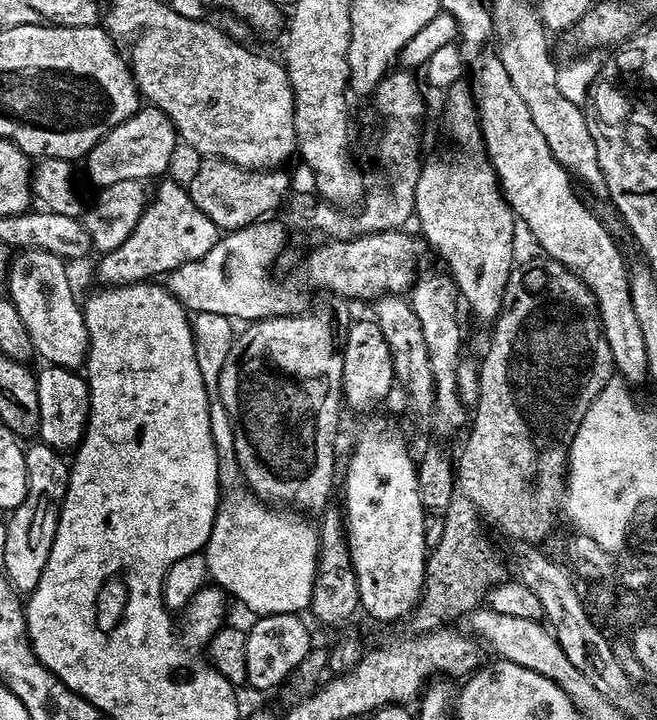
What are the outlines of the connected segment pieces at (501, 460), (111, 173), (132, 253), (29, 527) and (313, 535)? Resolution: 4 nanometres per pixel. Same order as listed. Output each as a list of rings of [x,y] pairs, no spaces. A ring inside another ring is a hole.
[[[543,254],[537,255],[537,257],[537,260],[528,260],[525,264],[517,263],[513,267],[510,278],[506,282],[506,290],[500,299],[500,312],[491,325],[491,328],[493,327],[492,341],[489,342],[488,349],[484,352],[484,361],[481,359],[478,364],[480,393],[478,394],[478,402],[474,406],[473,412],[476,413],[473,416],[471,413],[470,427],[467,429],[467,432],[469,431],[468,437],[464,440],[464,449],[461,450],[460,457],[457,458],[456,456],[454,460],[455,484],[453,494],[448,508],[442,513],[444,525],[440,528],[440,537],[437,538],[436,545],[433,548],[431,545],[426,556],[427,575],[424,577],[424,589],[420,595],[420,601],[416,603],[416,607],[412,609],[406,620],[406,625],[408,624],[409,633],[412,636],[425,636],[426,633],[434,632],[437,628],[452,622],[448,620],[454,620],[458,616],[460,618],[465,617],[469,612],[481,607],[487,601],[488,592],[505,579],[505,561],[504,564],[500,561],[499,554],[492,549],[491,542],[484,537],[484,528],[480,525],[480,516],[485,516],[490,523],[497,524],[506,535],[513,536],[511,539],[516,542],[540,542],[540,539],[551,530],[552,523],[556,520],[556,512],[558,516],[562,508],[565,480],[568,476],[568,450],[572,439],[596,395],[603,390],[614,376],[610,346],[606,346],[606,338],[600,329],[600,318],[596,314],[594,294],[586,286],[586,282],[582,282],[582,278],[578,278],[578,274],[574,274],[569,268],[562,266],[562,262],[552,260]]]
[[[155,106],[141,107],[140,111],[126,118],[126,122],[111,128],[88,151],[88,176],[96,183],[97,189],[114,186],[114,182],[123,180],[155,181],[163,177],[167,173],[164,171],[171,166],[172,159],[176,156],[176,144],[178,145],[176,127],[168,115]]]
[[[161,179],[155,185],[156,193],[153,196],[151,193],[145,203],[142,216],[138,218],[138,226],[130,230],[130,238],[126,238],[122,246],[99,257],[96,276],[101,280],[101,285],[143,284],[167,277],[169,272],[178,270],[178,266],[186,266],[186,262],[202,258],[202,254],[210,251],[220,239],[221,229],[210,222],[210,218],[206,218],[198,206],[194,206],[187,187],[168,179]]]
[[[32,442],[24,448],[24,461],[28,475],[26,498],[17,508],[11,509],[5,528],[5,552],[2,555],[3,575],[7,576],[17,593],[30,594],[46,570],[46,558],[50,558],[50,546],[54,546],[54,534],[58,530],[60,507],[66,498],[70,464],[61,453],[55,452],[49,444]]]
[[[232,490],[216,509],[210,538],[202,549],[211,583],[224,589],[233,601],[245,604],[257,617],[274,614],[303,613],[311,605],[316,563],[319,556],[319,534],[311,519],[301,518],[280,506],[269,506],[251,490]]]

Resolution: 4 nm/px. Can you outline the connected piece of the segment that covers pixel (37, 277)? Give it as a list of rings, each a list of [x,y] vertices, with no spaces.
[[[41,248],[17,251],[8,265],[6,295],[26,325],[33,353],[57,368],[80,370],[88,359],[88,331],[81,301],[76,301],[72,293],[67,267],[63,256],[55,256]]]

